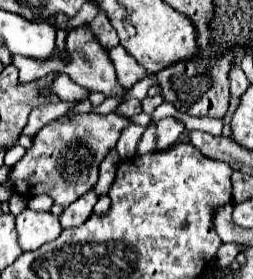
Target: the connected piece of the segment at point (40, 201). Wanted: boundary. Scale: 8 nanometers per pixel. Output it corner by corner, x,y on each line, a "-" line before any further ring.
37,195
35,199
29,199
27,203
27,209
33,209
33,211
49,211
53,205
53,199
47,197
47,195

